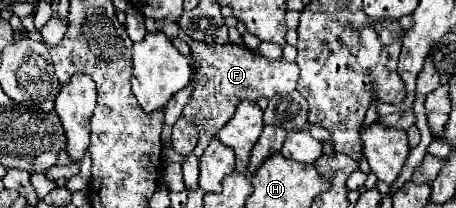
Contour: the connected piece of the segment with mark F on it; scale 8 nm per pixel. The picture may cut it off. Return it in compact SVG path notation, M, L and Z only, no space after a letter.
M183 30L181 38L189 42L191 46L191 58L195 58L201 68L199 76L195 82L195 90L189 96L189 102L183 108L183 116L193 122L201 132L199 132L199 144L183 164L183 178L187 190L197 190L197 178L199 178L199 168L197 162L203 154L203 148L209 146L209 142L217 136L217 132L223 128L223 124L235 114L235 108L241 100L253 100L257 102L259 98L271 98L277 92L291 92L297 88L297 78L299 78L299 68L295 62L285 62L281 60L267 60L253 50L245 46L235 46L235 44L205 44L205 42L195 42L191 40Z

